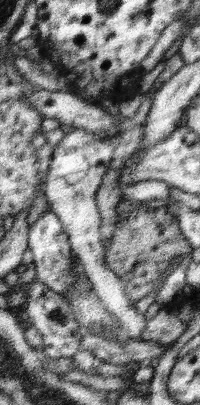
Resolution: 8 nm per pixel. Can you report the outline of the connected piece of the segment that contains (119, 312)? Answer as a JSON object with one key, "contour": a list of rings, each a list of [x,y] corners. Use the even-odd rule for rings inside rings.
{"contour":[[[78,127],[73,132],[66,132],[50,157],[44,193],[52,213],[60,219],[71,246],[71,253],[83,270],[85,278],[91,281],[93,291],[99,300],[103,301],[103,306],[111,315],[121,322],[121,329],[129,338],[139,340],[147,321],[135,308],[135,302],[127,295],[120,276],[105,261],[105,248],[99,233],[102,221],[98,209],[97,190],[115,148],[106,134],[92,134]]]}

